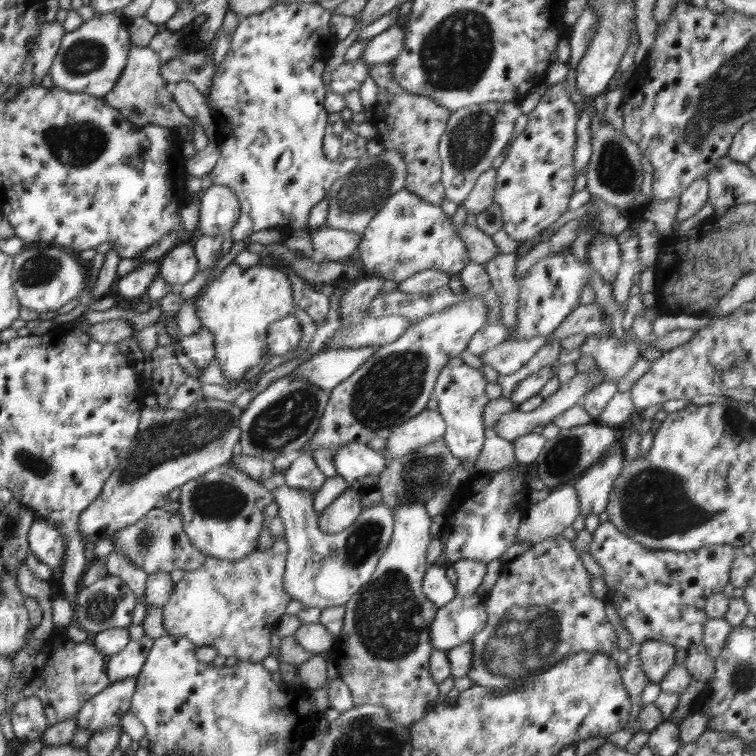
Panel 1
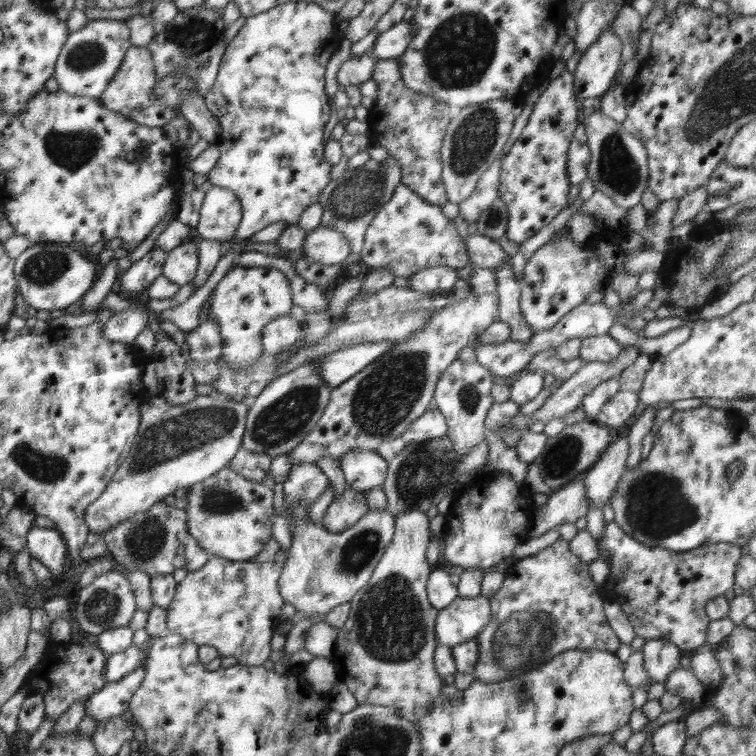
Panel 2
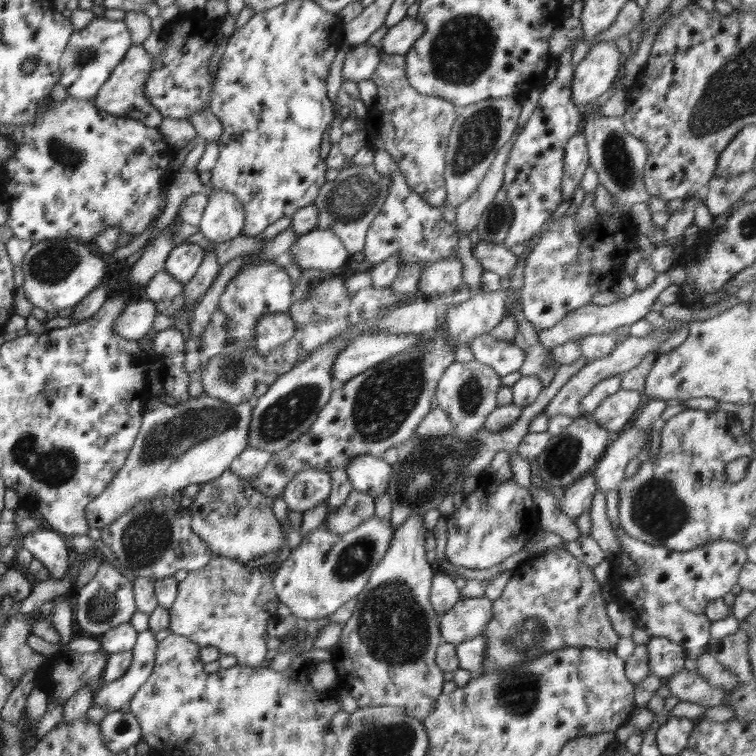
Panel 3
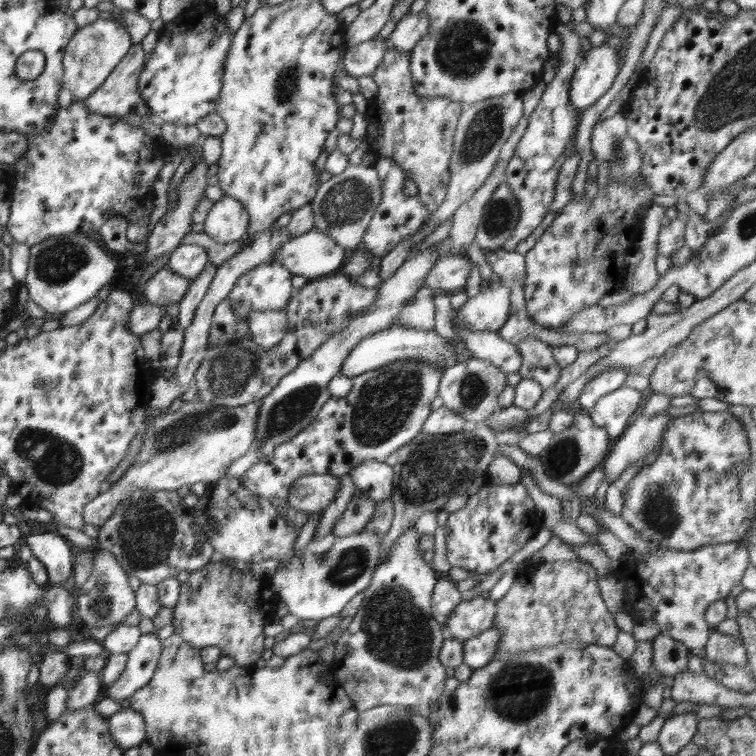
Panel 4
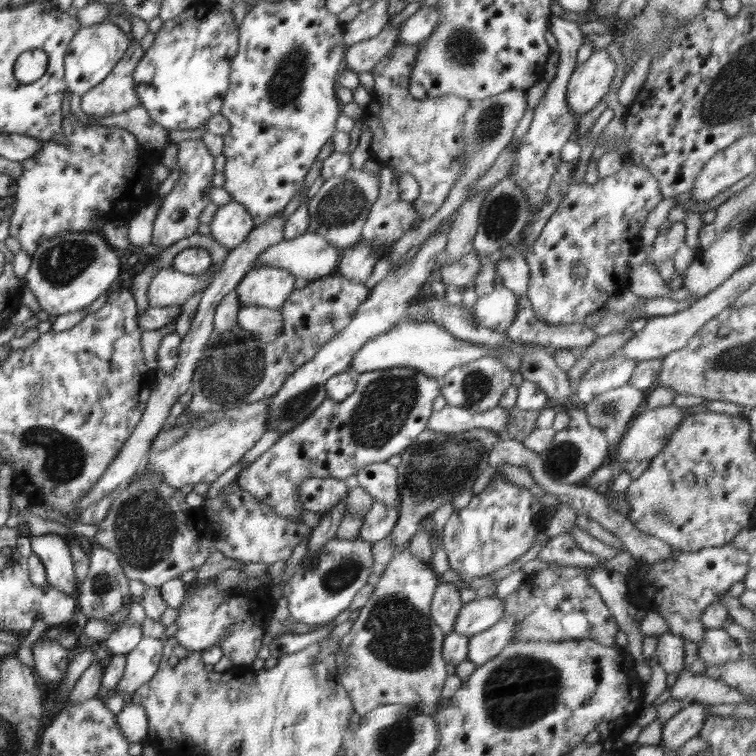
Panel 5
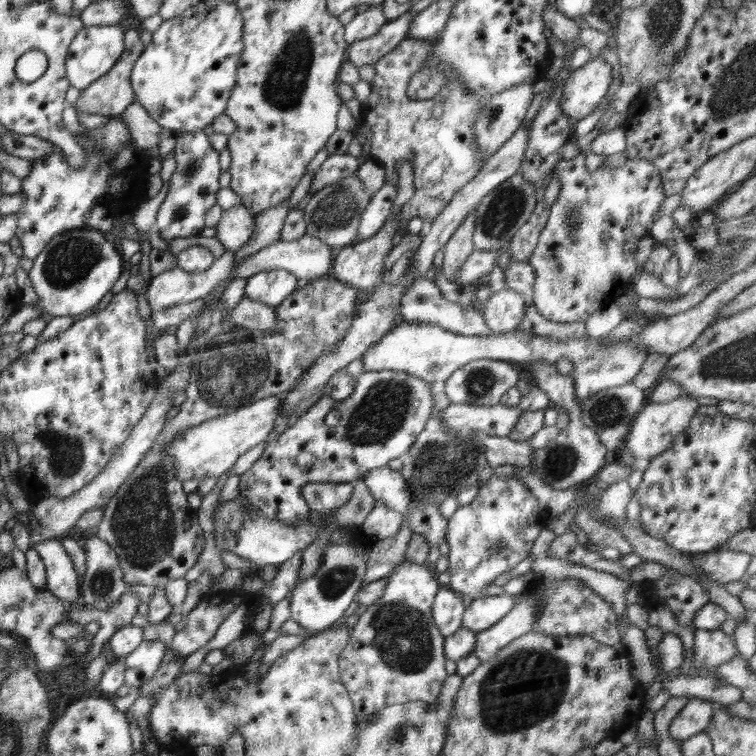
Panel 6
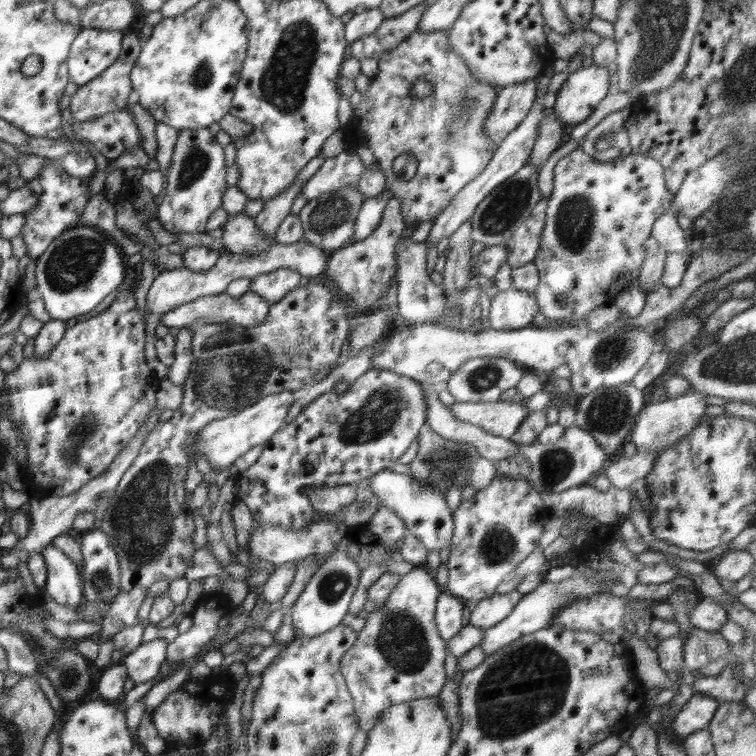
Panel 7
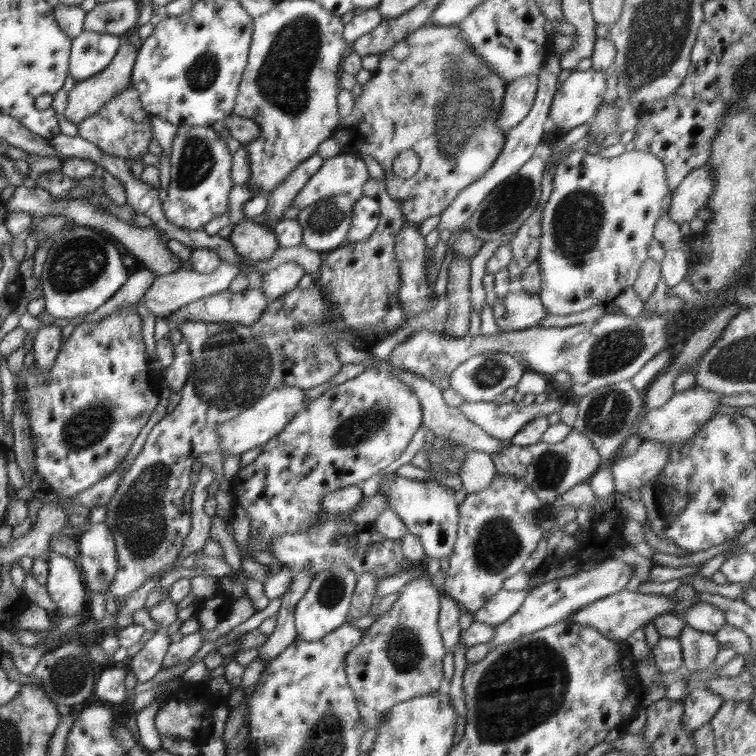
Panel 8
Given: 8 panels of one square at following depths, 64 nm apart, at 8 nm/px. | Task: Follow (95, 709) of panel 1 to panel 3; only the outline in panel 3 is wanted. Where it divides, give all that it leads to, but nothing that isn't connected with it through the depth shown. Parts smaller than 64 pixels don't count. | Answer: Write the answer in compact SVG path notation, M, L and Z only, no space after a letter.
M150 630L137 632L130 668L118 680L102 683L93 696L93 705L105 706L109 713L125 709L153 671L159 640L160 636Z

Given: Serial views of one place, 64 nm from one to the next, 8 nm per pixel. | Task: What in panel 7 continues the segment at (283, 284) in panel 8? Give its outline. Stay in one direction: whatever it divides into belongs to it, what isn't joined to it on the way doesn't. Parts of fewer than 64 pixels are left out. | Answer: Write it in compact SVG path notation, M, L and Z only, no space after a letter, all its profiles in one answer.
M282 267L270 273L258 275L258 278L249 284L249 290L259 294L271 305L298 288L300 277L301 274L297 270Z

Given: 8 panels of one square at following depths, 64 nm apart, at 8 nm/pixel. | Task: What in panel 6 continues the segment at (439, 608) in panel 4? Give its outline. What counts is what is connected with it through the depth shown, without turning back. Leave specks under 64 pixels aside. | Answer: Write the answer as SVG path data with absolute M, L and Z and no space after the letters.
M449 586L438 589L432 607L433 621L445 638L461 628L465 608L462 596Z

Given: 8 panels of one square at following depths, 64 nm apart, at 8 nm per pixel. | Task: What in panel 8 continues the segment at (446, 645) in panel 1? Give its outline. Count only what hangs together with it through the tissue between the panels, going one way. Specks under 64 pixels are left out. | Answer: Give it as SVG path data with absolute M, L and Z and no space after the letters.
M500 589L484 606L473 613L473 620L484 624L502 624L522 606L528 589L508 591Z

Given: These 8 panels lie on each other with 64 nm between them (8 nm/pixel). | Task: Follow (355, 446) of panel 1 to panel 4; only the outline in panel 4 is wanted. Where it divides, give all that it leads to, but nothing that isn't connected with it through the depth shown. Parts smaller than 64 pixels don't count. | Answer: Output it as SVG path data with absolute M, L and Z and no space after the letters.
M365 460L349 472L354 486L371 500L391 500L394 488L393 467L385 462Z

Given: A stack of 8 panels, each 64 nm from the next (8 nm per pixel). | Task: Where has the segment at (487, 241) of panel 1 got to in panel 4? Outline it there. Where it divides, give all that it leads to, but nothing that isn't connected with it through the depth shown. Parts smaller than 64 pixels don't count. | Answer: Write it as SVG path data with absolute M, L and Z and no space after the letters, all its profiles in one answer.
M503 246L484 253L486 262L490 264L493 272L499 276L502 284L510 288L516 283L523 284L526 274L524 255L515 250L506 250Z

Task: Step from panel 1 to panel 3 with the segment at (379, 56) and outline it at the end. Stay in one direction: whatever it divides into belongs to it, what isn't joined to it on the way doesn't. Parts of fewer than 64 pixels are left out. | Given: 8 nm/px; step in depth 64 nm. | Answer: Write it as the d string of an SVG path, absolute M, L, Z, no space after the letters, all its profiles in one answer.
M405 17L396 26L386 32L380 42L382 54L404 54L412 48L414 41L425 34L425 23L416 21L416 18Z

